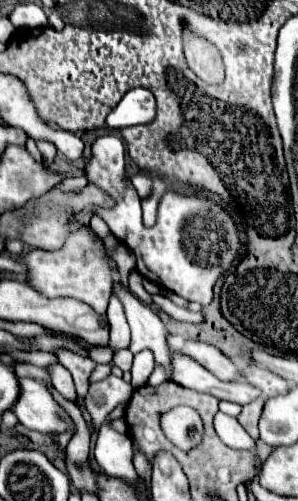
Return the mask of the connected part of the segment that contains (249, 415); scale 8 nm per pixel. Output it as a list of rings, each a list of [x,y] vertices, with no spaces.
[[[257,398],[253,402],[249,402],[247,406],[243,406],[241,414],[237,416],[237,422],[249,432],[249,436],[255,440],[259,438],[259,430],[257,430],[257,422],[259,422],[259,416],[261,416],[261,410],[263,410],[263,398]]]

